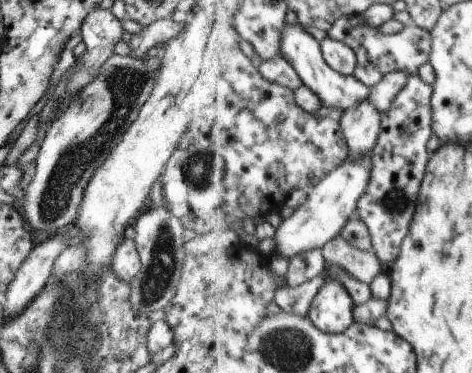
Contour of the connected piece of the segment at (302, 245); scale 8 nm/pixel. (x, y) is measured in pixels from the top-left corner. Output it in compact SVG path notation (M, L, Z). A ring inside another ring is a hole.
M350 157L346 164L330 172L330 176L324 176L320 184L308 191L308 200L278 227L274 254L291 261L304 252L324 248L338 238L357 214L362 197L369 191L370 180L373 179L372 166L372 159L354 160Z

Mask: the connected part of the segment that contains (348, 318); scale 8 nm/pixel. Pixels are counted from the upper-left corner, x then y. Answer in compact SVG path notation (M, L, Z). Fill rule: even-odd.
M330 277L309 316L324 332L346 332L357 323L357 302L342 280Z

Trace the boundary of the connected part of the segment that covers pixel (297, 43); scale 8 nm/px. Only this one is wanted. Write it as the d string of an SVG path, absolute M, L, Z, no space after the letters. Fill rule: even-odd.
M302 23L286 24L282 34L284 34L284 40L282 40L284 57L296 67L305 85L318 93L324 105L346 112L350 108L359 107L370 98L373 87L366 86L354 75L346 76L346 74L338 72L336 68L332 68L329 61L326 60L321 42L316 40L311 31Z

